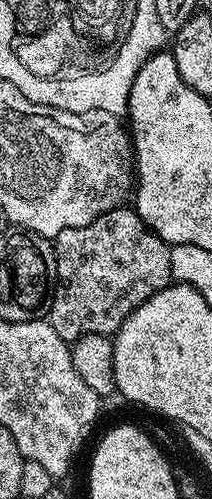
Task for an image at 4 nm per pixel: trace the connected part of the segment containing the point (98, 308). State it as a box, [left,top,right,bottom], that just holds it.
[49,209,172,344]

